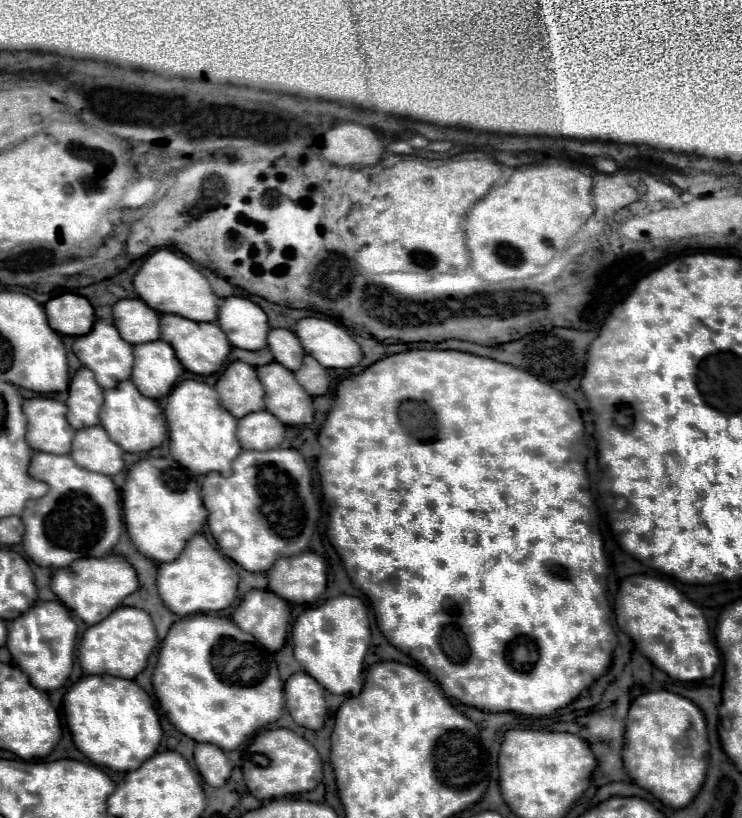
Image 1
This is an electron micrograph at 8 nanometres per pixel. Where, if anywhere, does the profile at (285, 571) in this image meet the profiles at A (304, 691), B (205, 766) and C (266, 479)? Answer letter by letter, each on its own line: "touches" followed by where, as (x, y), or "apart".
A: apart
B: apart
C: touches (287, 556)

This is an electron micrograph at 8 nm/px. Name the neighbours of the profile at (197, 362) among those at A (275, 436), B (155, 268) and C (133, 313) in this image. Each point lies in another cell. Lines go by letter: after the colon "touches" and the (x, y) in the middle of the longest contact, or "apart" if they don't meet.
A: apart
B: touches (187, 318)
C: touches (159, 326)

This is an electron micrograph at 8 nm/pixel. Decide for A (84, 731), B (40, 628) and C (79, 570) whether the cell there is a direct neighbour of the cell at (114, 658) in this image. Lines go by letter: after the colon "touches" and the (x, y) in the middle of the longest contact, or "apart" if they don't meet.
A: touches (109, 675)
B: touches (75, 649)
C: touches (105, 616)

